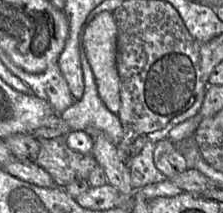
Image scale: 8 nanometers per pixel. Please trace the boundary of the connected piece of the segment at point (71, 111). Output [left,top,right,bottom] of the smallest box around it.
[60,44,123,146]

